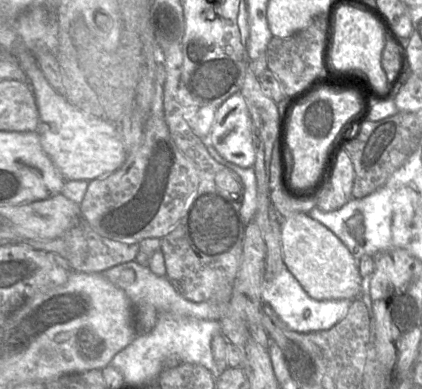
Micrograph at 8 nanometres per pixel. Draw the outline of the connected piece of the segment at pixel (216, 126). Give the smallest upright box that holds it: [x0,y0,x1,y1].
[207,92,256,168]

